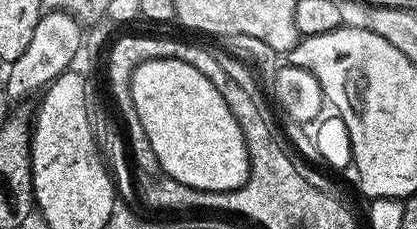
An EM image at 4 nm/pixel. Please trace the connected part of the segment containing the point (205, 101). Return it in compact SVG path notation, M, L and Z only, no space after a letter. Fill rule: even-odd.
M169 57L141 61L132 71L132 86L130 86L132 102L138 119L142 119L146 139L150 139L155 164L159 168L161 165L173 177L177 186L188 185L195 190L220 192L223 195L242 188L248 178L246 143L218 87L214 87L214 83L210 83L210 79L202 75L202 71L190 67L190 63L182 63L178 59Z

